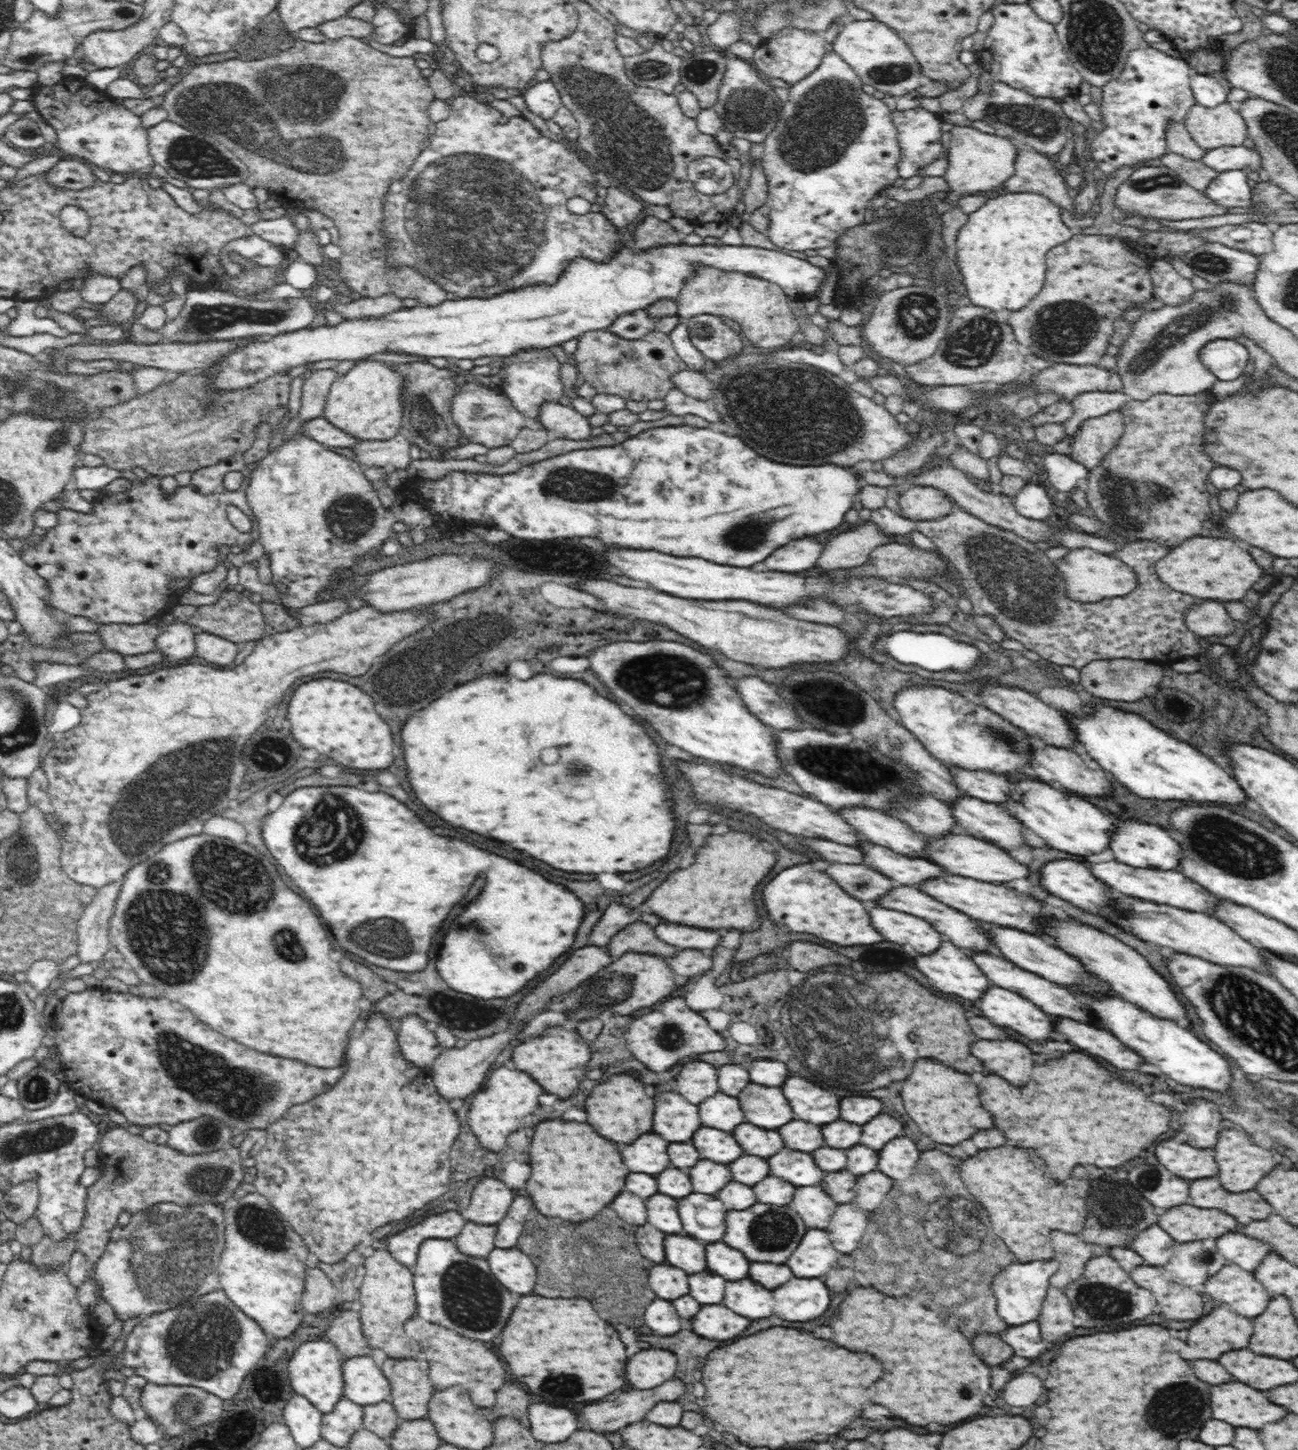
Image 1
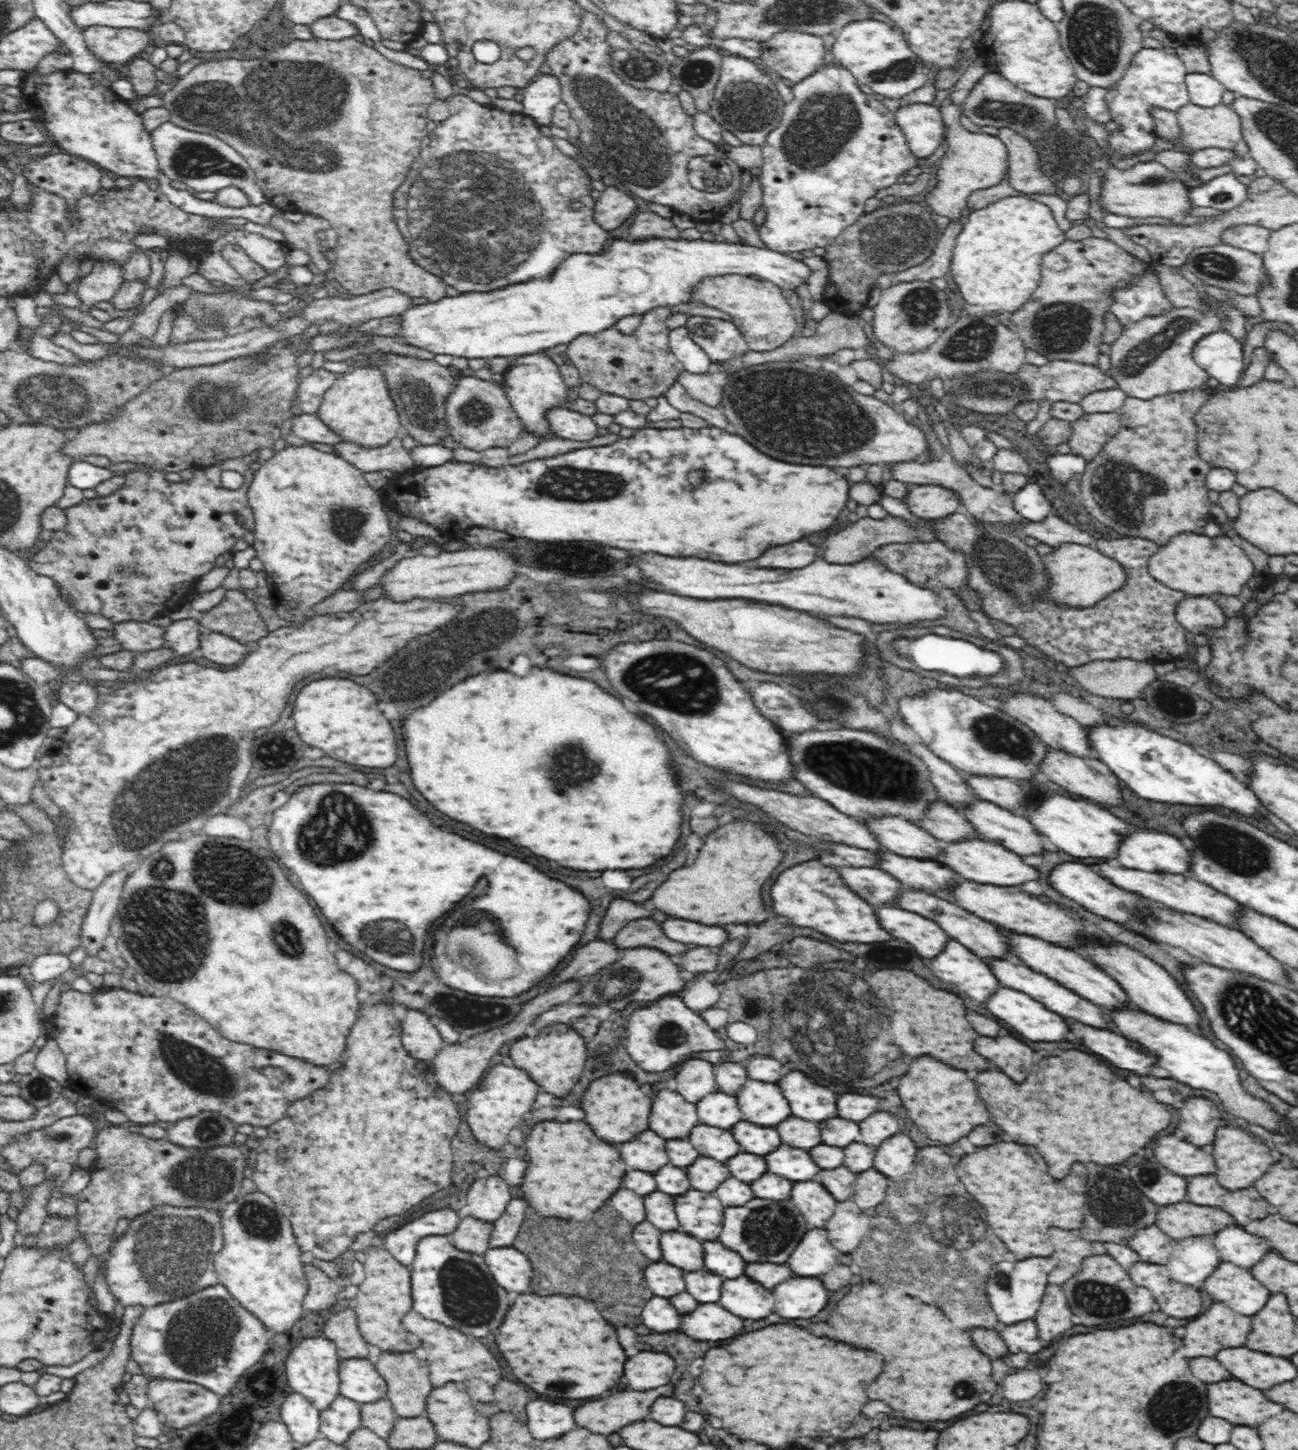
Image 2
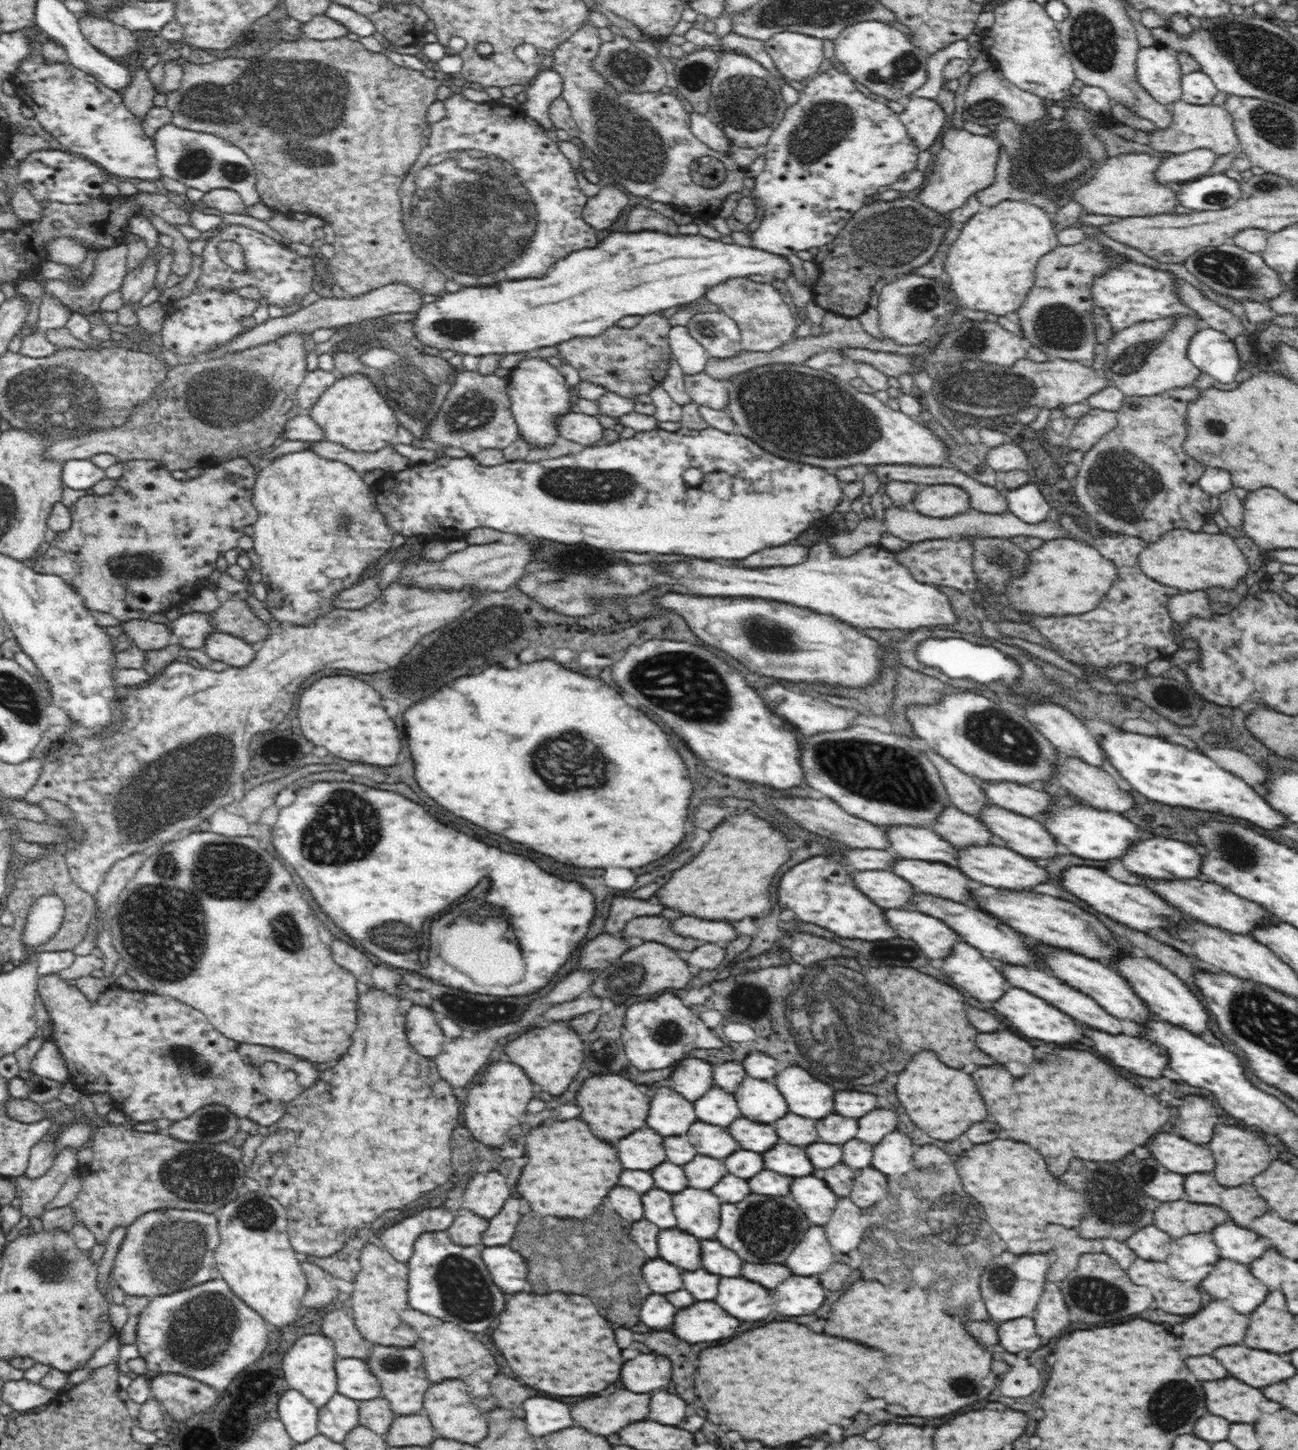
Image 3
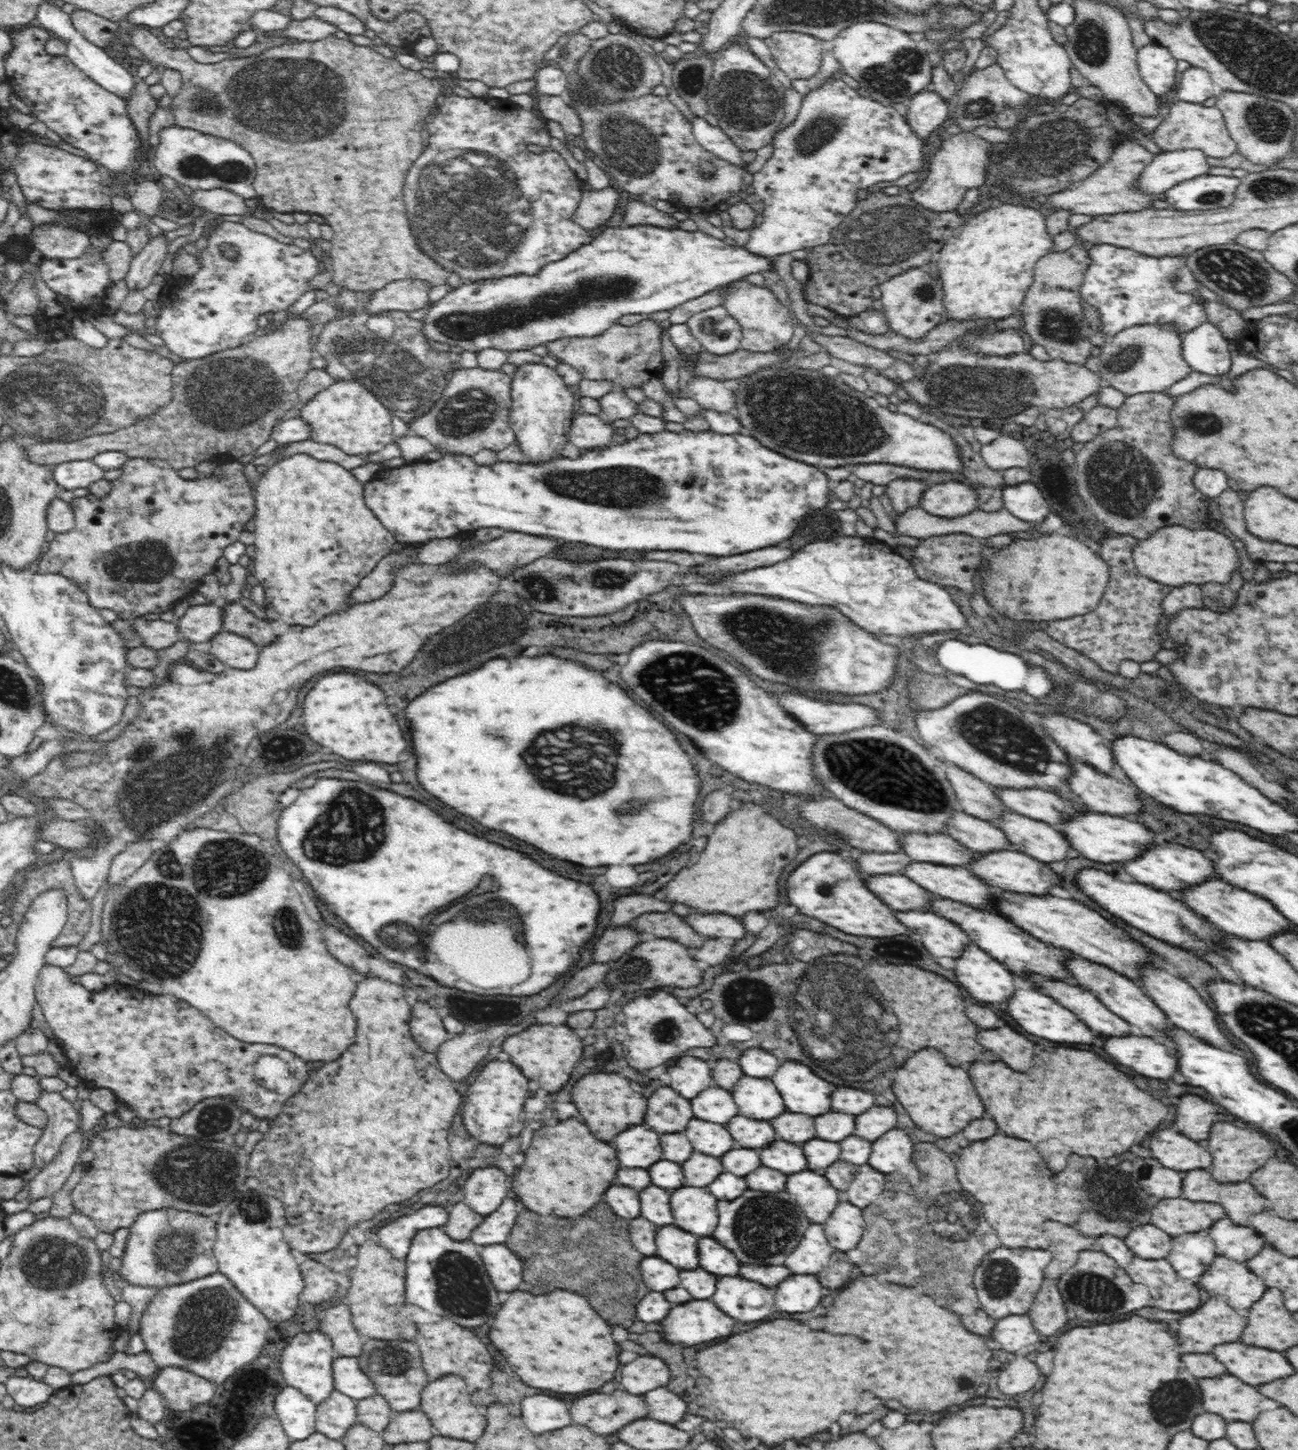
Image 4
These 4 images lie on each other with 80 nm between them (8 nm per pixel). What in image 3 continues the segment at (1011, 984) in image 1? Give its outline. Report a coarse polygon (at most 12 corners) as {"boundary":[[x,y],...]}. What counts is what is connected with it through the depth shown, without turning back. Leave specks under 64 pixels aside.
{"boundary":[[1001,964],[1012,986],[1024,988],[1082,1024],[1126,1032],[1090,996],[1048,976],[1047,970]]}

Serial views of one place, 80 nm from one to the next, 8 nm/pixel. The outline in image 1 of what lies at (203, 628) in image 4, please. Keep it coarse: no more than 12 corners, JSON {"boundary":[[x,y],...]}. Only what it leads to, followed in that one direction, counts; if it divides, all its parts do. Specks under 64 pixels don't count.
{"boundary":[[176,619],[156,637],[157,650],[172,658],[196,652],[198,629]]}

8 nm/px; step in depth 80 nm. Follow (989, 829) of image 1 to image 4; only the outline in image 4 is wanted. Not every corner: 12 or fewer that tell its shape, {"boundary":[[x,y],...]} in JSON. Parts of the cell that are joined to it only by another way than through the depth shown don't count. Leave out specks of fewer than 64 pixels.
{"boundary":[[1008,812],[995,824],[1018,852],[1062,862],[1070,844],[1046,822]]}

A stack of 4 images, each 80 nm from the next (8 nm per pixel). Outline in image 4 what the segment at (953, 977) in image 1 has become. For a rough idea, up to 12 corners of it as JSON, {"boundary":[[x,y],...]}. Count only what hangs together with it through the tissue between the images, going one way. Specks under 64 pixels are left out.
{"boundary":[[970,944],[956,960],[956,982],[980,1002],[1014,992],[1007,966]]}

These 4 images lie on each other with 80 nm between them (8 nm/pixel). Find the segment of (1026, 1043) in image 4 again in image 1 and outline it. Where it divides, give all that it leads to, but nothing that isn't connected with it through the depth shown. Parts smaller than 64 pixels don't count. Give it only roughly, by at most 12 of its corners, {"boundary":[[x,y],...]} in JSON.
{"boundary":[[978,1040],[972,1054],[1014,1086],[1032,1078],[1032,1052],[1014,1040]]}

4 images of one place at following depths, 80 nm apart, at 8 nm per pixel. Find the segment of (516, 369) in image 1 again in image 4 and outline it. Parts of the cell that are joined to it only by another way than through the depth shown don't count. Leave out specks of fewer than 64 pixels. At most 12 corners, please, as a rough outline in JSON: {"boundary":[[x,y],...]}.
{"boundary":[[519,366],[509,424],[529,462],[564,457],[578,410],[556,369]]}

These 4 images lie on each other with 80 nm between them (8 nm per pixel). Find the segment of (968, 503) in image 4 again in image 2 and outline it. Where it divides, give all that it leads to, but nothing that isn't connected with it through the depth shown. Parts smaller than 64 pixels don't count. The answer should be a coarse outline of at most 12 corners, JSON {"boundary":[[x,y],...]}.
{"boundary":[[913,485],[910,512],[941,519],[964,512],[960,495],[945,486]]}

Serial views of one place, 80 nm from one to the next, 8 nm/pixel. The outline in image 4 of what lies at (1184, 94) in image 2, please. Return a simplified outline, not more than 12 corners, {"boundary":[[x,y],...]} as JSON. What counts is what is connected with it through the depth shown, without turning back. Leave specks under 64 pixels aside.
{"boundary":[[1156,42],[1137,50],[1139,75],[1157,96],[1178,78],[1178,61]]}

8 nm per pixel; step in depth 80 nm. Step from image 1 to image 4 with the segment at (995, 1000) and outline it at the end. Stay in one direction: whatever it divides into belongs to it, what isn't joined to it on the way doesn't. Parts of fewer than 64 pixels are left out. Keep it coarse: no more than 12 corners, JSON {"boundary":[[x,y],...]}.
{"boundary":[[1016,990],[1006,1002],[1028,1034],[1090,1044],[1094,1032],[1056,1000]]}

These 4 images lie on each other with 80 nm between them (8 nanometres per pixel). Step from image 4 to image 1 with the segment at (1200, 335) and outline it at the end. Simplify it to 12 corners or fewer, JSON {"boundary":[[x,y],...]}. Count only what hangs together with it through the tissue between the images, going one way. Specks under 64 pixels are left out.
{"boundary":[[1213,340],[1200,353],[1205,368],[1225,381],[1242,376],[1248,350]]}

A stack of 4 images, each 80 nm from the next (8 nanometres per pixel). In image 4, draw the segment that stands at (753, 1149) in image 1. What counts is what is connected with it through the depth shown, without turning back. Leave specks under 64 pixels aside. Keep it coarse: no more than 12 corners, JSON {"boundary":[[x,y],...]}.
{"boundary":[[734,1116],[726,1128],[744,1148],[764,1148],[774,1128]]}

